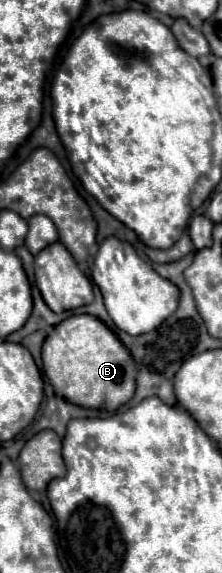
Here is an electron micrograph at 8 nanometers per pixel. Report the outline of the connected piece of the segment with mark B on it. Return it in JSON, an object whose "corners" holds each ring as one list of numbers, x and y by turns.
{"corners":[[79,314,59,322,42,346,43,372,55,394,83,408,117,410,135,394,135,362,119,338,95,316]]}

